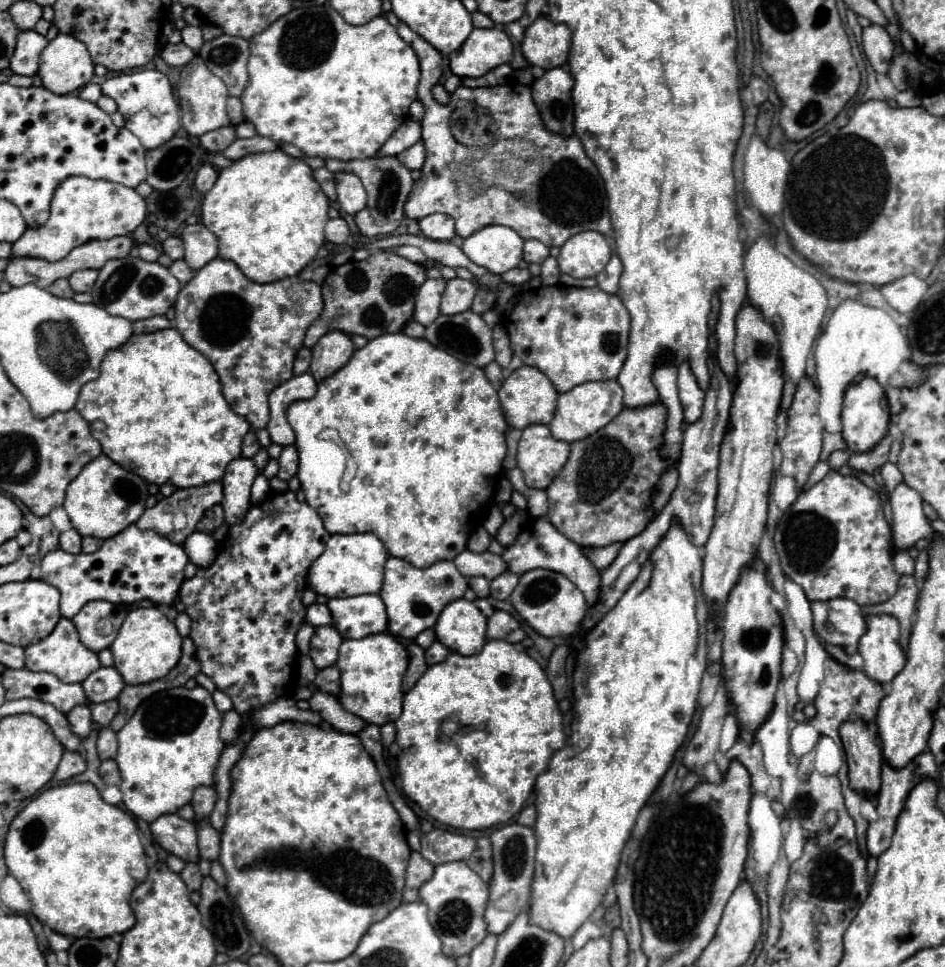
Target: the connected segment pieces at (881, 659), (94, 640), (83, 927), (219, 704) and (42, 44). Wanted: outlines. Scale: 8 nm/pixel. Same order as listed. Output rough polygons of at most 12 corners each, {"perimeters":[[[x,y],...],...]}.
{"perimeters":[[[867,617],[863,671],[889,683],[905,667],[899,623]],[[89,601],[73,623],[91,651],[107,649],[125,605]],[[93,783],[9,825],[7,874],[67,937],[135,925],[135,821]],[[216,690],[212,697],[217,709],[224,713],[233,708],[230,697]],[[19,31],[11,71],[33,77],[47,39],[37,31]]]}

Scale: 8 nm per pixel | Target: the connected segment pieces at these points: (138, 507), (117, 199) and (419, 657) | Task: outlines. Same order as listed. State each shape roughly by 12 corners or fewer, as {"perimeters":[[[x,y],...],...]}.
{"perimeters":[[[105,453],[69,483],[79,535],[109,539],[141,517],[145,479]],[[69,177],[47,225],[13,257],[59,261],[91,239],[131,235],[145,199],[105,179]],[[411,643],[409,669],[403,677],[407,693],[427,671],[425,651]]]}

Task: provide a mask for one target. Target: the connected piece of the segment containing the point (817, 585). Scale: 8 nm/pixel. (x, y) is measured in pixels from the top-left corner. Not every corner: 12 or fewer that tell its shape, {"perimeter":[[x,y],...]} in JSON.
{"perimeter":[[831,469],[773,541],[809,601],[887,601],[881,497]]}

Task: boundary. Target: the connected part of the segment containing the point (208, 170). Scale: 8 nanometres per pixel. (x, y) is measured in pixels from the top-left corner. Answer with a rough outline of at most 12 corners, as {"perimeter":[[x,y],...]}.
{"perimeter":[[213,165],[197,169],[195,189],[207,193],[217,181]]}

